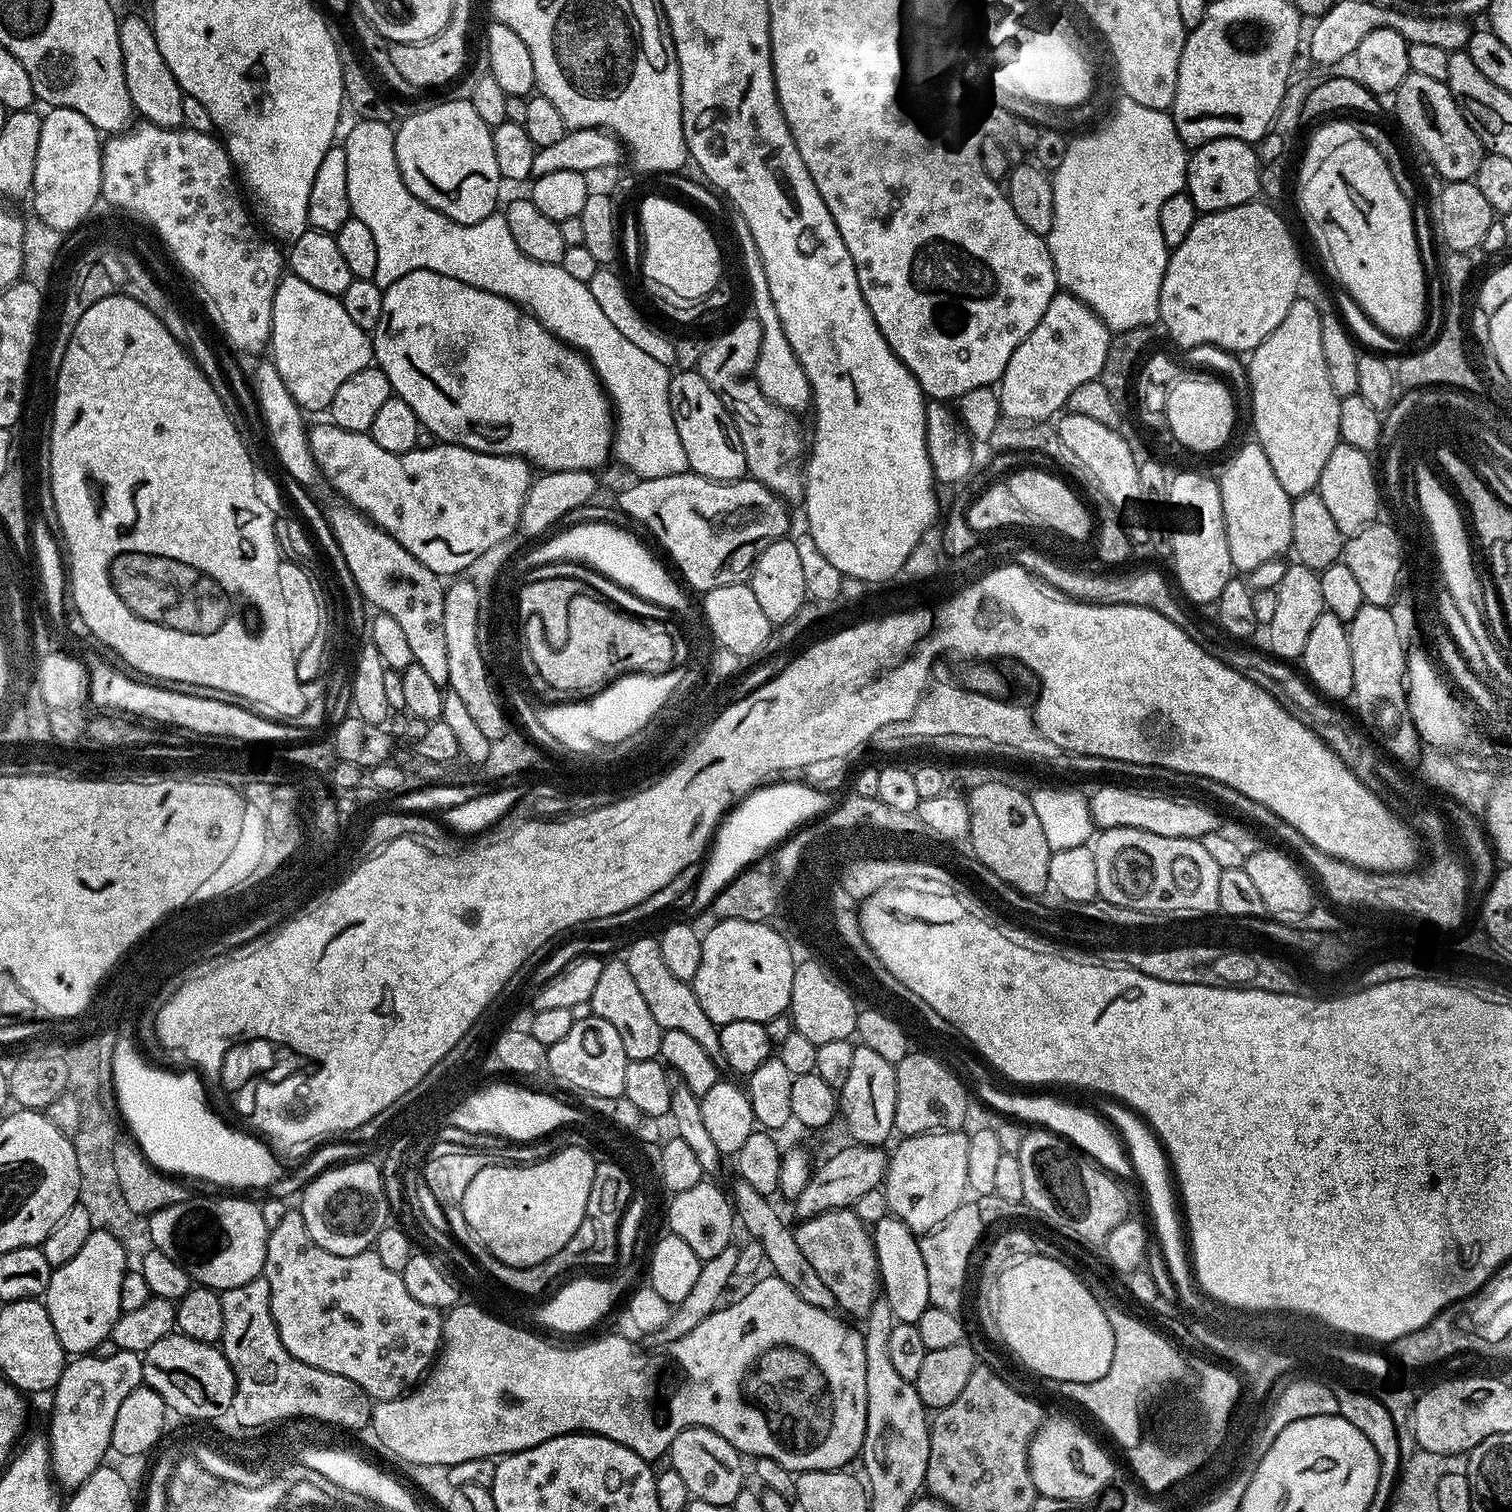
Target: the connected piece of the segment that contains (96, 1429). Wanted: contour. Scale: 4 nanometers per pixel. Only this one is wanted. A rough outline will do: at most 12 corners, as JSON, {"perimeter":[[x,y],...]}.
{"perimeter":[[139,1352],[69,1359],[52,1400],[52,1475],[75,1490],[105,1463]]}

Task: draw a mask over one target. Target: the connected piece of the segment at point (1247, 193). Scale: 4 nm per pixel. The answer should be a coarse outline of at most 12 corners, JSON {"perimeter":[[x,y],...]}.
{"perimeter":[[1218,138],[1188,158],[1197,213],[1253,203],[1261,157],[1251,143]]}

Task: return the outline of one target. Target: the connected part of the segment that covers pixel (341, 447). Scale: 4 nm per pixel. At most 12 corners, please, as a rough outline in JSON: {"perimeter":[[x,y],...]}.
{"perimeter":[[331,422],[321,477],[441,578],[517,531],[534,479],[460,444]]}

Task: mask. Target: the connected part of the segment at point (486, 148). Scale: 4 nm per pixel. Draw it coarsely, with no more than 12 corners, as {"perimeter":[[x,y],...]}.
{"perimeter":[[471,100],[401,122],[402,178],[459,224],[497,211],[492,129]]}

